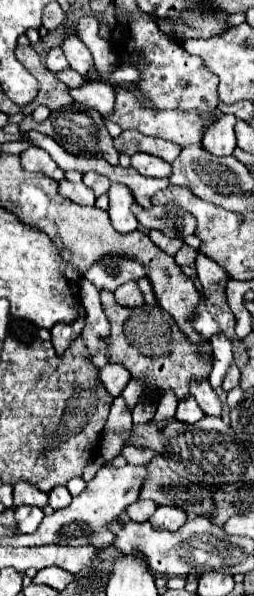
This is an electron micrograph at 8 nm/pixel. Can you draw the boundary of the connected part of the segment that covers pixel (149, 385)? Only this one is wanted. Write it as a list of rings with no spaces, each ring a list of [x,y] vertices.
[[[100,292],[104,314],[110,322],[108,362],[128,368],[134,380],[144,380],[144,390],[156,396],[174,392],[178,400],[190,398],[190,382],[208,378],[212,370],[212,356],[200,356],[200,348],[192,344],[172,316],[158,304],[144,304],[140,308],[124,308],[114,300],[112,292]]]

